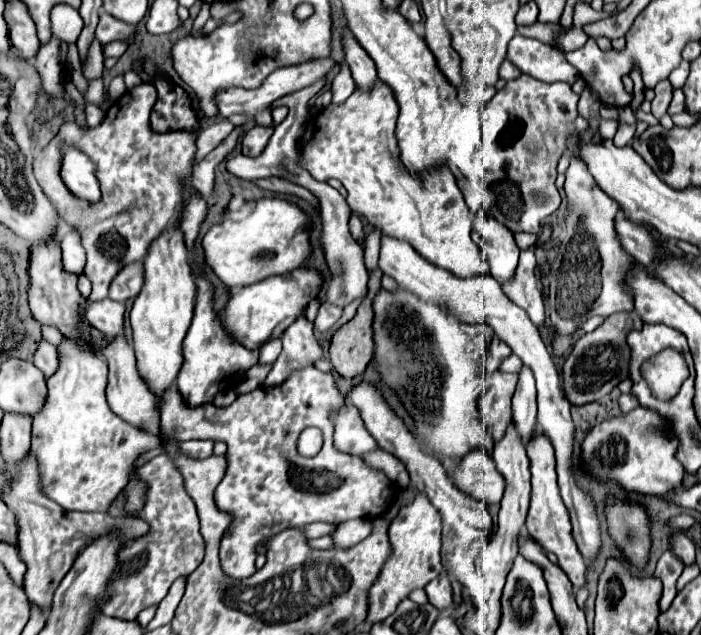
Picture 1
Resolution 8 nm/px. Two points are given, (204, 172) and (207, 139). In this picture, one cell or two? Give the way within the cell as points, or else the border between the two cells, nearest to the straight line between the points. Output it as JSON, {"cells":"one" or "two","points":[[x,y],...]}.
{"cells":"two","points":[[196,163],[203,160],[209,152],[218,148],[234,132],[236,127]]}

